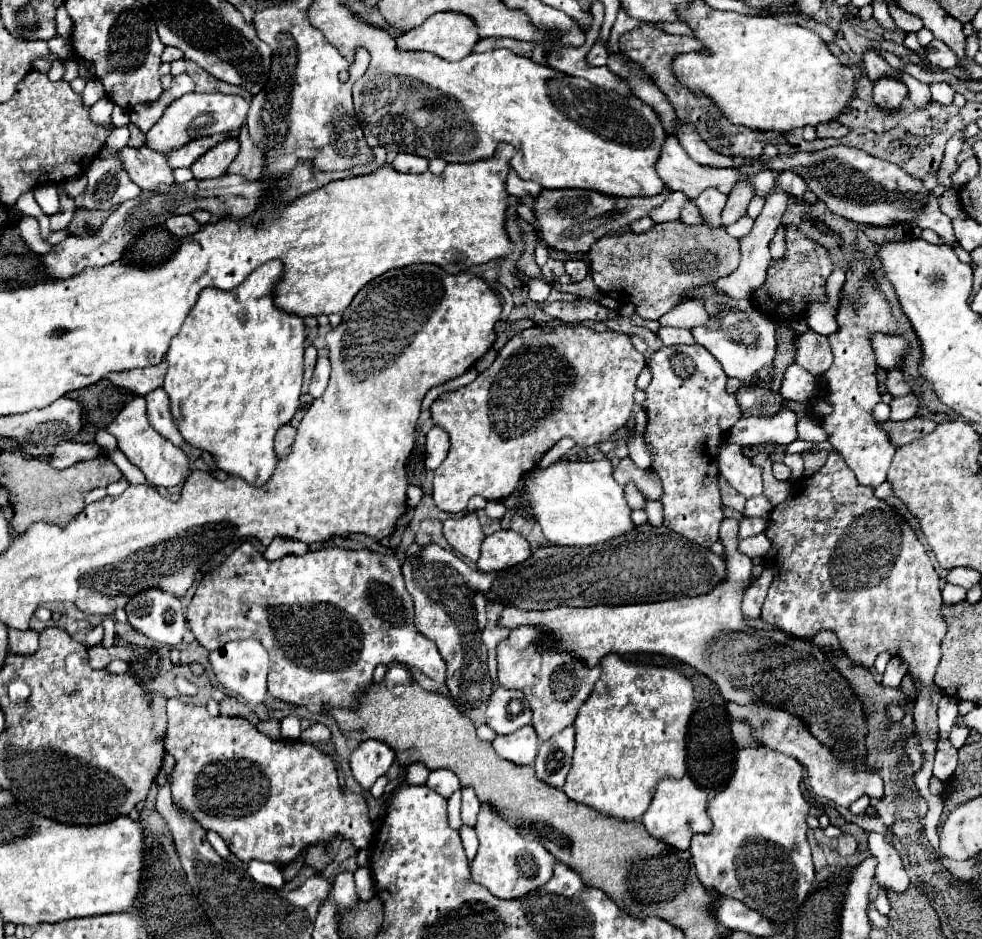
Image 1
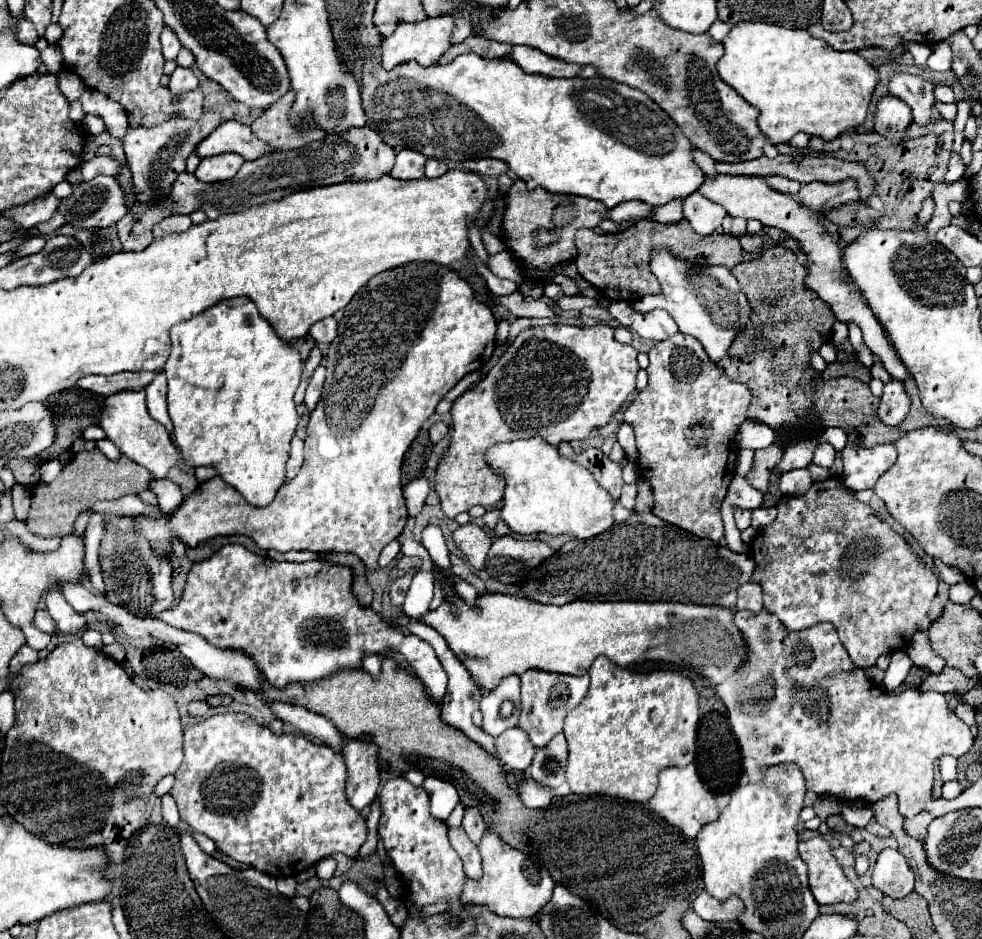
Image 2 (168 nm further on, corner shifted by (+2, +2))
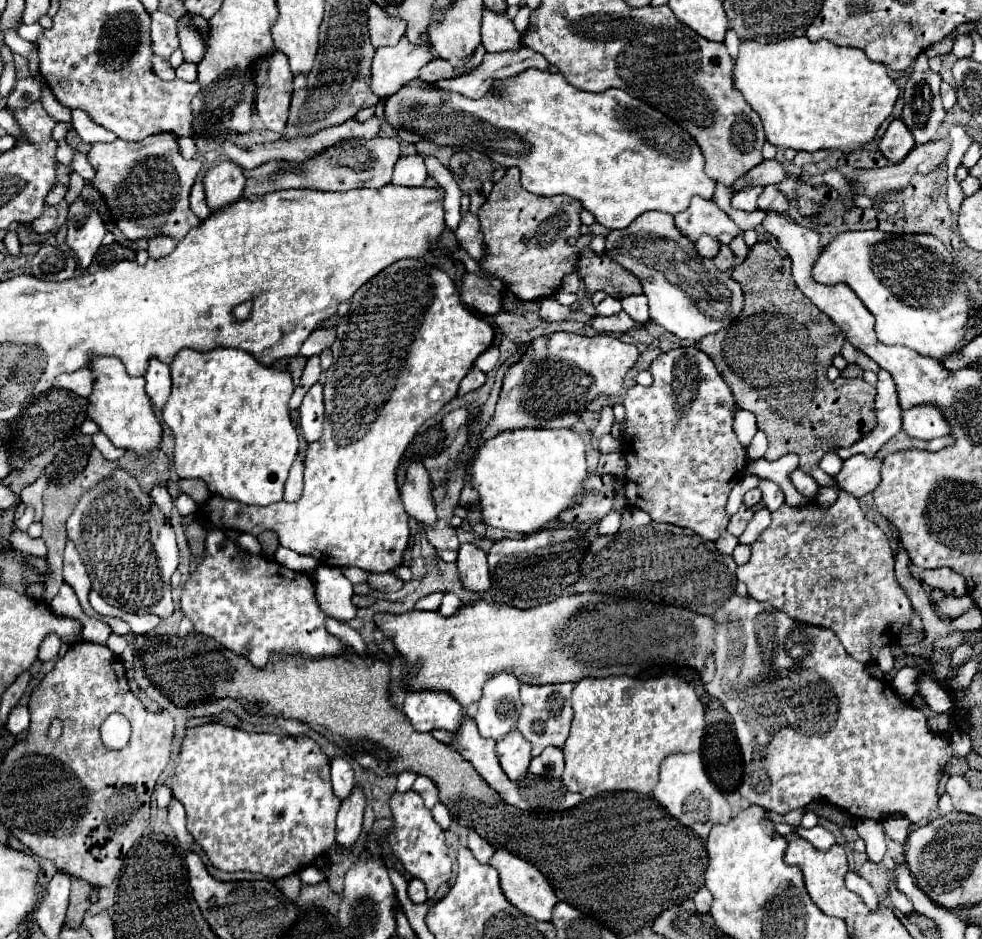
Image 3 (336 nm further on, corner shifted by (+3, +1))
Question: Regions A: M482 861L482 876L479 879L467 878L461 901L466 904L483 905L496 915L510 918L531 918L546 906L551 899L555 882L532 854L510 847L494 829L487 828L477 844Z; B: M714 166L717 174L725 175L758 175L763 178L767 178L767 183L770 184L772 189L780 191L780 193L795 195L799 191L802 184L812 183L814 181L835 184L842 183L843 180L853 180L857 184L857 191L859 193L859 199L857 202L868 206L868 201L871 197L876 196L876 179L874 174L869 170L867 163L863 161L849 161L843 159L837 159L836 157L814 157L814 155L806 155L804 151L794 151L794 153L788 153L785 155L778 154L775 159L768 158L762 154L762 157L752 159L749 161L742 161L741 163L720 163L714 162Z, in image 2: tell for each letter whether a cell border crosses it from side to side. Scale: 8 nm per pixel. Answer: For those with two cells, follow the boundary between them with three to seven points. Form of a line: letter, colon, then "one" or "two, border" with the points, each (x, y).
A: one
B: two, border (766, 177), (768, 175), (785, 176), (801, 184)

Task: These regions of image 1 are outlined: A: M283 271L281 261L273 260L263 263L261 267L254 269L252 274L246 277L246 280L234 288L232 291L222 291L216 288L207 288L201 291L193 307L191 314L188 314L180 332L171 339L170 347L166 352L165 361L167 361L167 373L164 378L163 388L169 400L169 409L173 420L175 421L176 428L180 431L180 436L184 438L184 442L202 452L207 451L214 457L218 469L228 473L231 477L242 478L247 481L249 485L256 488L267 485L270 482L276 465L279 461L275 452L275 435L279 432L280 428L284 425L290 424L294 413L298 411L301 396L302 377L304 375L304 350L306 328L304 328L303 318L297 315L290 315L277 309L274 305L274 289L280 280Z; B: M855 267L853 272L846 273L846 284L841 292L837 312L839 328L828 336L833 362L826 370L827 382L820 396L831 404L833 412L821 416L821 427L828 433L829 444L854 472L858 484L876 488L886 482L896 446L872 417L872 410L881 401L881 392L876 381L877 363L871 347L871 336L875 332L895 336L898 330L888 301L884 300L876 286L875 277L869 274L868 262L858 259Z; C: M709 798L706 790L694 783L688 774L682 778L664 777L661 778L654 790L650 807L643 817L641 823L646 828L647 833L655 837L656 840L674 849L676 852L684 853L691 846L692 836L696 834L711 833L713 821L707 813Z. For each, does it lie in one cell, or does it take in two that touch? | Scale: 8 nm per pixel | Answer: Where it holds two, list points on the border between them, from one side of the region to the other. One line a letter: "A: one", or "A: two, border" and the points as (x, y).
A: one
B: one
C: one

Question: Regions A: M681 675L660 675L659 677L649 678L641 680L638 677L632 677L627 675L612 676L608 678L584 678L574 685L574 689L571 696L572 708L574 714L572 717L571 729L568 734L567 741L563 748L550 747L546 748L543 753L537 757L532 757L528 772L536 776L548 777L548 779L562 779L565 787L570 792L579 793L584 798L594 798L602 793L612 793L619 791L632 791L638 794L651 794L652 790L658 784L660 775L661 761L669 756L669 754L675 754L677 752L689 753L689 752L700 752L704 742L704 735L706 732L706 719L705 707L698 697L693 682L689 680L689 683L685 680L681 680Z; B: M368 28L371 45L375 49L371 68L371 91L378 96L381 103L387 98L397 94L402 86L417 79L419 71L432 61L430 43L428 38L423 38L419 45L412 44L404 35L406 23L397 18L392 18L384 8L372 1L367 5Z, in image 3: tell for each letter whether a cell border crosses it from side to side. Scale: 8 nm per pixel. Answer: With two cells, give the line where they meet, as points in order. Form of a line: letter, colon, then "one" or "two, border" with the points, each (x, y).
A: two, border (562, 748), (563, 763), (562, 778)
B: two, border (404, 35), (396, 44), (383, 45), (376, 49)

